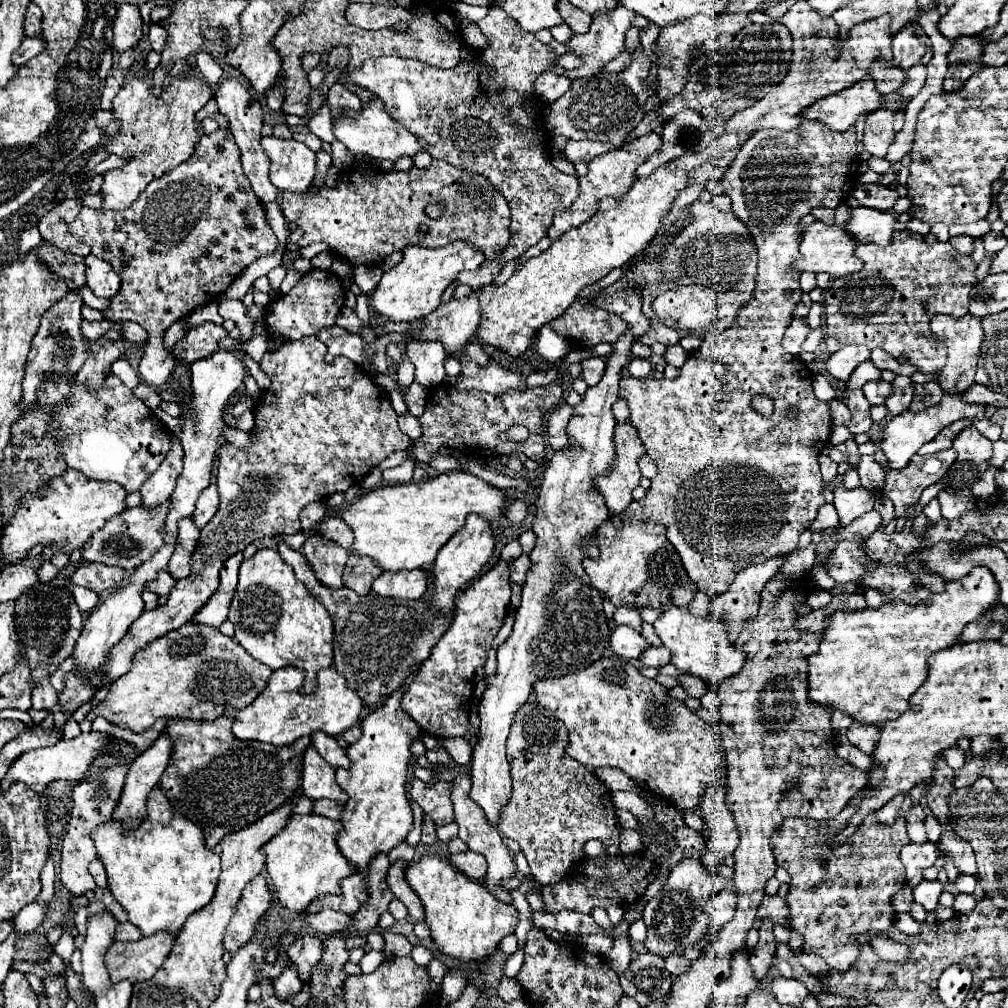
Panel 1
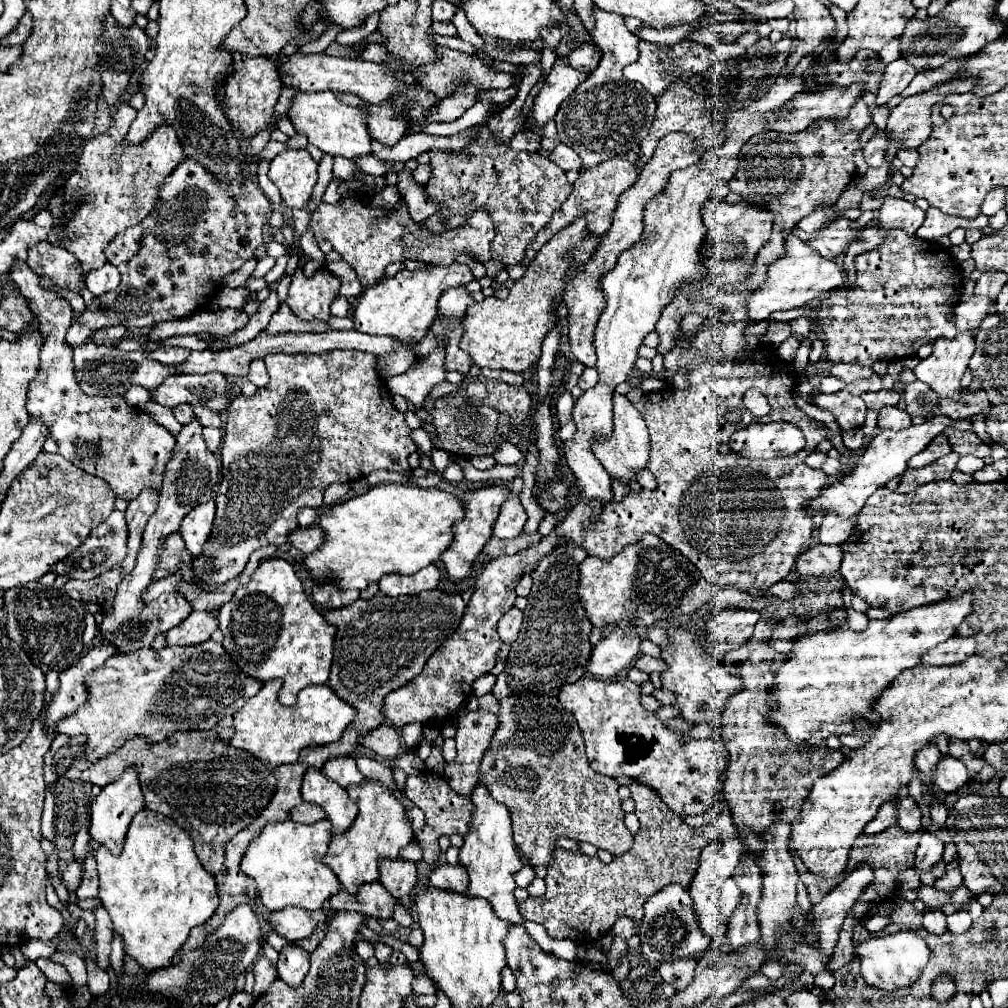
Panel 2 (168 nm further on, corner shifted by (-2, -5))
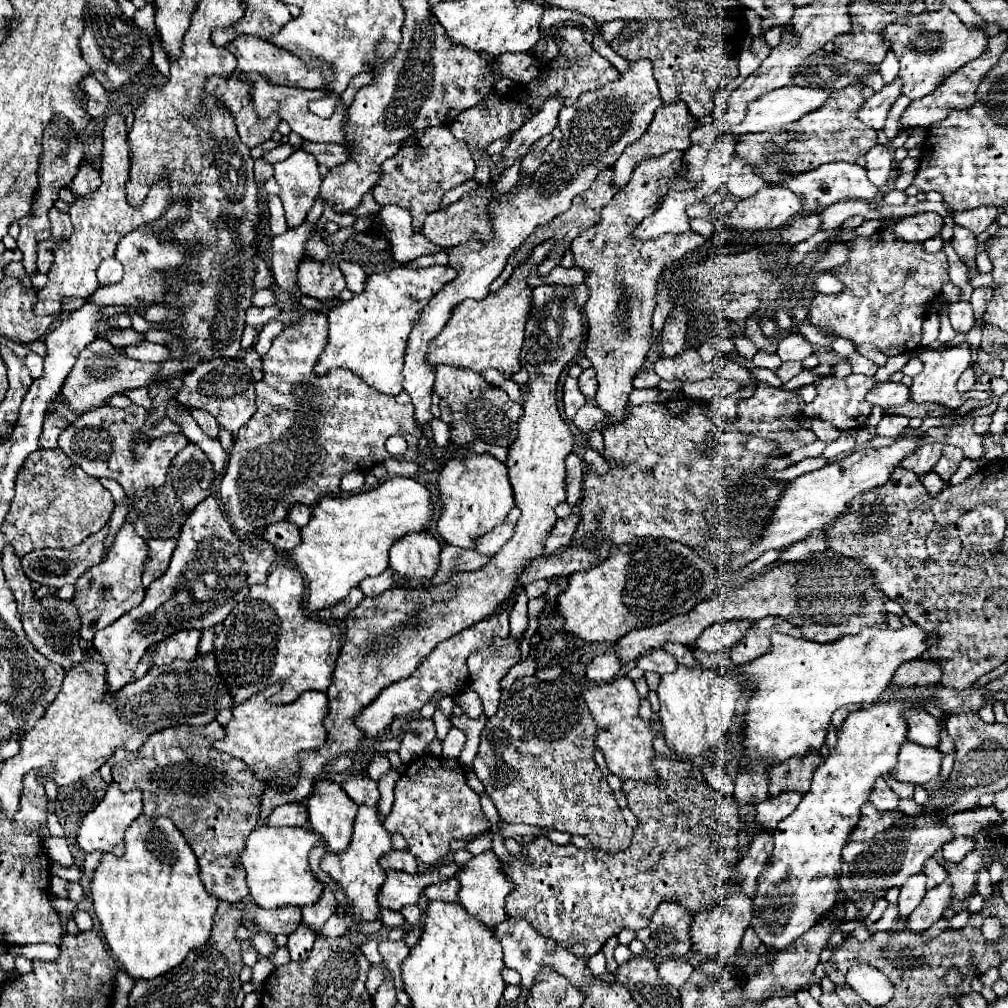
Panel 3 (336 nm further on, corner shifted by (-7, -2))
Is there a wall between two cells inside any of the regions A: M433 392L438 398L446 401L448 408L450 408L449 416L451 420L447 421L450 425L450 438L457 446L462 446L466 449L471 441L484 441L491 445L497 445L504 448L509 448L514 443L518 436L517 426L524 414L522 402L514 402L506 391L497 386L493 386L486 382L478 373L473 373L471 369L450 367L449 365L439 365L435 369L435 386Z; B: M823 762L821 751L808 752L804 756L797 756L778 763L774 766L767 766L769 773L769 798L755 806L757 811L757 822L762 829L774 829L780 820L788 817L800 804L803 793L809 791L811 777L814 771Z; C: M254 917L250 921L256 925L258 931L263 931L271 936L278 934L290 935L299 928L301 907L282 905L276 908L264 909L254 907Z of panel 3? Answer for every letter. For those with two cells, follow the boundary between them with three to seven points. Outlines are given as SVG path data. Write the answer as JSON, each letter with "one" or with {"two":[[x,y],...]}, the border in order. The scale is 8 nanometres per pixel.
{"A":"one","B":{"two":[[802,794],[795,789],[786,788],[776,796],[769,798]]},"C":"one"}

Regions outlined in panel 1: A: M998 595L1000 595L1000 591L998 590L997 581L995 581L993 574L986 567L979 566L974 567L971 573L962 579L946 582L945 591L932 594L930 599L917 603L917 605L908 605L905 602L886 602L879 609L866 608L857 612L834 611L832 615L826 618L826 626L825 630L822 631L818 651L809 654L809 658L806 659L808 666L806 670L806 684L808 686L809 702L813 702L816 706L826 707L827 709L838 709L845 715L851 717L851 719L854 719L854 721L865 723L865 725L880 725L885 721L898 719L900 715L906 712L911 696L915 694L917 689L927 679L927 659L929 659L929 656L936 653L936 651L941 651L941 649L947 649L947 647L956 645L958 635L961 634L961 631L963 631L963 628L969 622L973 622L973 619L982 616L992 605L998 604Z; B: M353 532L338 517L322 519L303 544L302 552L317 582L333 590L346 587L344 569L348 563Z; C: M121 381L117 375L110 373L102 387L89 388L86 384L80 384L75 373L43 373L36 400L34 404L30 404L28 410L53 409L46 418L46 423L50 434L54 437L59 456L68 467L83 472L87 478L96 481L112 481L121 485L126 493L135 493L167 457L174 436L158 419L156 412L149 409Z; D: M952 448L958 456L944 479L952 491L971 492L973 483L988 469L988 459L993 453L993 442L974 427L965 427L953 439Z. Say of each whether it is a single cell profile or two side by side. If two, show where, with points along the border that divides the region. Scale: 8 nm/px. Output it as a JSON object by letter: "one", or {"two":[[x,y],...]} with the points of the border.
{"A":"one","B":{"two":[[311,533],[332,541],[349,552]]},"C":"one","D":"one"}

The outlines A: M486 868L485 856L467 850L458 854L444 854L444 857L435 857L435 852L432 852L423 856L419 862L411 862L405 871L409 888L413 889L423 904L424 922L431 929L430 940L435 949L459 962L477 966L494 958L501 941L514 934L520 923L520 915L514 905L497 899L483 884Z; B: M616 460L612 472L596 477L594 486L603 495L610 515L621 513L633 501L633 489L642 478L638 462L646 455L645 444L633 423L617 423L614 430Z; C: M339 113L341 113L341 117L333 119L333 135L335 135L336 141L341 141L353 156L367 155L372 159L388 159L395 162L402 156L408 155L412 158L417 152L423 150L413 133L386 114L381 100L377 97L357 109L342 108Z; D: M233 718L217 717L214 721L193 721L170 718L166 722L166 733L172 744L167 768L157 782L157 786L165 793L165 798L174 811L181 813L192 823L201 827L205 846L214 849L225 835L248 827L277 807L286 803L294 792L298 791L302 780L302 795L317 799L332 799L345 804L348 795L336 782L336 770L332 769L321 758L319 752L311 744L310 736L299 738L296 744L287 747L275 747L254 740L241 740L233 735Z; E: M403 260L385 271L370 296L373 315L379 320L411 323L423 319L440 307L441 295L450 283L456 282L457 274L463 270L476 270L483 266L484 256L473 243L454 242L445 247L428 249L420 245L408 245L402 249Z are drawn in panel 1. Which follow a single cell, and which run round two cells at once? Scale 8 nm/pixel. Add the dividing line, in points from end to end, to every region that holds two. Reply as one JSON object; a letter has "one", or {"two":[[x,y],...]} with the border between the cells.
{"A":{"two":[[447,855],[453,867],[466,877],[482,882]]},"B":"one","C":"one","D":{"two":[[310,744],[301,754],[301,778]]},"E":"one"}

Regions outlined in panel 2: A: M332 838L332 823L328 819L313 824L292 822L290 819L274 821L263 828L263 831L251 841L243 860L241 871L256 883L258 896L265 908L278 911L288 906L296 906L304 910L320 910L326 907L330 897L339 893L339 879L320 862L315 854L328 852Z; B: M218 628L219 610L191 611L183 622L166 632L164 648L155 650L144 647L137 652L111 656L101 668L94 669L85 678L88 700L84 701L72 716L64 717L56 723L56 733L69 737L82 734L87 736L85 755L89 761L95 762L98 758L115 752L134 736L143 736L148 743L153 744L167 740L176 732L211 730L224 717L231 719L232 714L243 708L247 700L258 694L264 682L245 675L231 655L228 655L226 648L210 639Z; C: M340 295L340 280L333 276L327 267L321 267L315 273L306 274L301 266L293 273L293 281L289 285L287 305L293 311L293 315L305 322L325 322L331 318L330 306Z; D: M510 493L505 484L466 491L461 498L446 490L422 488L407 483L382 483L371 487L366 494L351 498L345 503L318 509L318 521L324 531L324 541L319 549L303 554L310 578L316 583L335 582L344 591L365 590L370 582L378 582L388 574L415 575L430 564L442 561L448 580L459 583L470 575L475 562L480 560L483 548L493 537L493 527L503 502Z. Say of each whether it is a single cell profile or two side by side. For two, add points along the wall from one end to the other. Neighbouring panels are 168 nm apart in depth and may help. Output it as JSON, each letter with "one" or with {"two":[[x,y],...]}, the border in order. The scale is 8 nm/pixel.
{"A":"one","B":{"two":[[210,639],[191,645],[166,645]]},"C":"one","D":{"two":[[461,498],[465,508],[464,515],[452,526],[452,540],[440,555],[440,560]]}}

